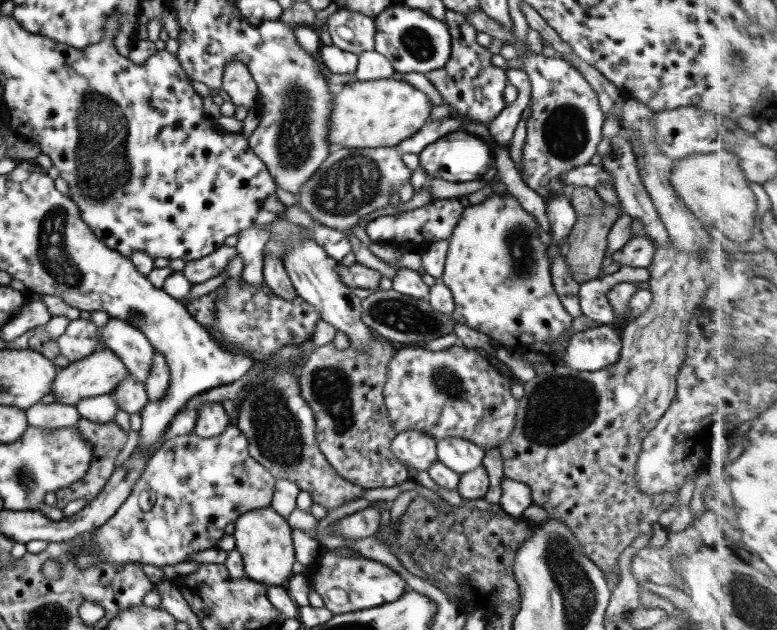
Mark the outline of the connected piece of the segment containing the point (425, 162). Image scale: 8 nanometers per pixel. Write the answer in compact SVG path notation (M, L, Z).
M457 130L424 147L419 154L419 166L429 177L443 178L454 183L470 182L482 178L493 158L491 147L484 139L466 130Z

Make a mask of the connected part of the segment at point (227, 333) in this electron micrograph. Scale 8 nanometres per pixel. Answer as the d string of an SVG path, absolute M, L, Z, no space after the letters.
M244 278L228 279L224 282L224 297L214 301L216 311L212 316L217 321L212 325L212 334L221 340L223 346L250 353L252 356L268 356L282 349L282 346L298 346L308 340L312 341L320 313L305 302L300 296L296 299L282 299L264 285L254 287Z

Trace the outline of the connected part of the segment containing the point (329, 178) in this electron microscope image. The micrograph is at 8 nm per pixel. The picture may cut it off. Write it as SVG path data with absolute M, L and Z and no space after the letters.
M394 147L344 148L330 151L322 166L306 181L296 199L305 213L324 226L345 232L347 223L357 224L361 216L386 208L390 197L411 180L413 171L404 165Z

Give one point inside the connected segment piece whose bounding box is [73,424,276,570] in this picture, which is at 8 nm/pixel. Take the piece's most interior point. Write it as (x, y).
(192, 487)

